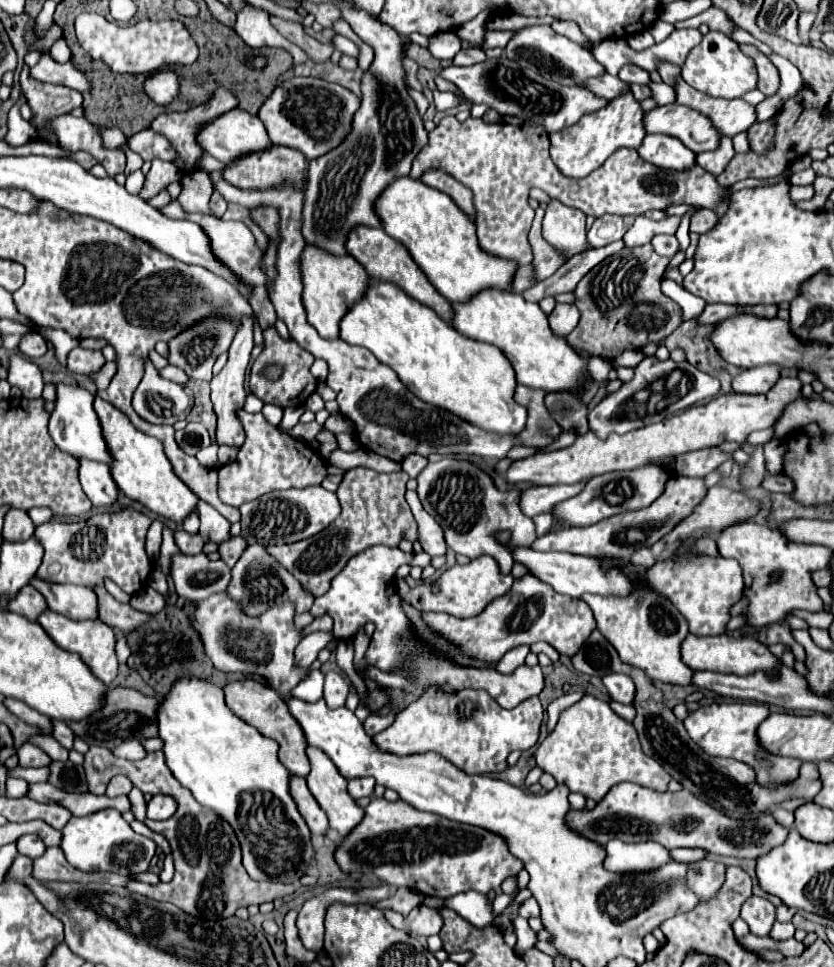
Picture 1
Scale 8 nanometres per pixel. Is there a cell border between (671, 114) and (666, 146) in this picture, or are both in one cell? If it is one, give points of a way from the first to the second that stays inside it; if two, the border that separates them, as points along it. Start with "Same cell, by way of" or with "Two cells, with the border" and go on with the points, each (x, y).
Two cells, with the border (646, 134), (662, 134), (662, 136), (677, 137), (677, 139), (681, 141), (681, 143), (685, 145), (687, 149), (690, 149), (690, 152), (696, 154)

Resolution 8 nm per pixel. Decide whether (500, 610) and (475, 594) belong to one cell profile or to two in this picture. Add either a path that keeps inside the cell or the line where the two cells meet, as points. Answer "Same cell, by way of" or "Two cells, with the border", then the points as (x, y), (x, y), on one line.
Two cells, with the border (422, 612), (448, 613), (453, 615), (453, 617), (460, 618), (477, 616), (479, 613), (484, 612), (494, 600), (510, 592), (514, 579)

